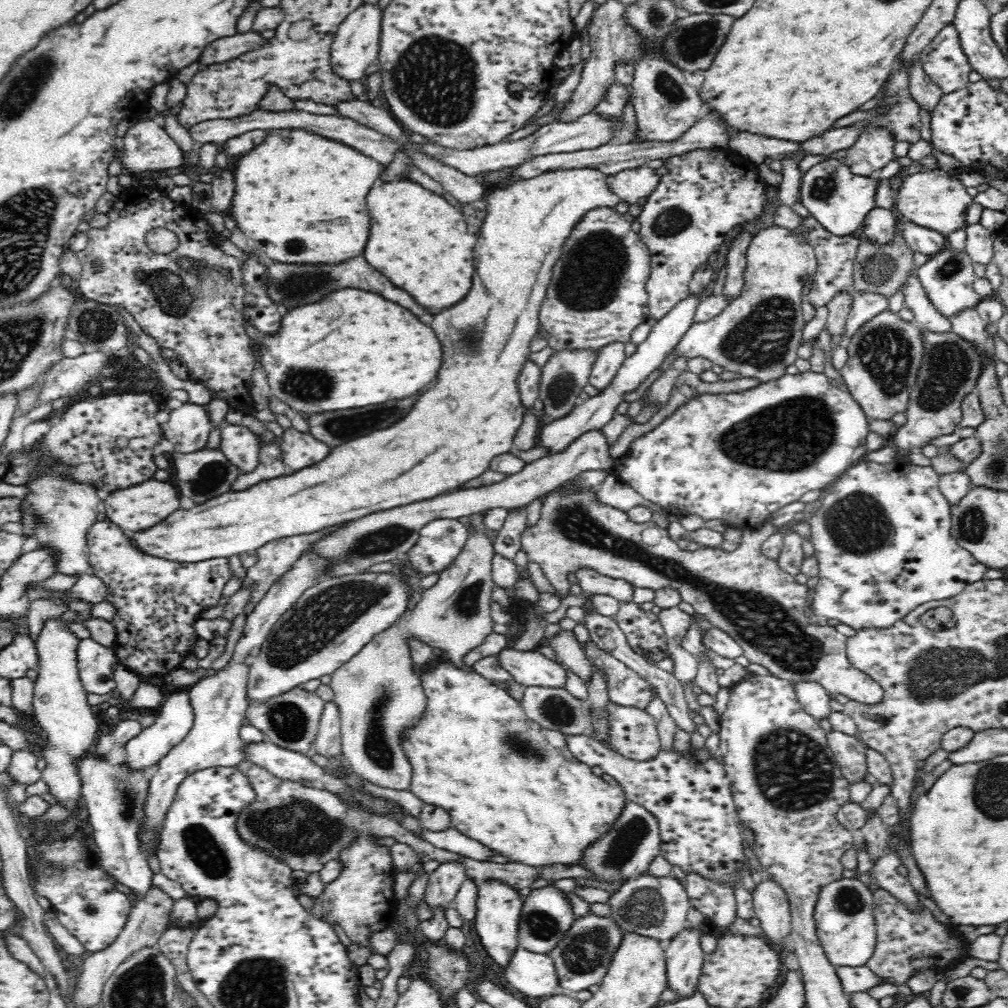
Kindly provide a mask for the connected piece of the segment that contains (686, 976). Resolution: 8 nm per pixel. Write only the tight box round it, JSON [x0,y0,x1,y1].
[664,920,717,998]

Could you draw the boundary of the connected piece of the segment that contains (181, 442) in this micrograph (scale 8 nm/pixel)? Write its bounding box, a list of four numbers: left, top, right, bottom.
[161,402,214,453]

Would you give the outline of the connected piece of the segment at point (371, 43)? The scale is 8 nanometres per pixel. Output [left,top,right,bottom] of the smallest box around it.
[331,1,382,82]

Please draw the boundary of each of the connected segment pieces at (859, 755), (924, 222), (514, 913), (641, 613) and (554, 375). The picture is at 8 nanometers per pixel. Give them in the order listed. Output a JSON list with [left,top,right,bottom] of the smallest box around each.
[[826,729,868,784],[895,168,974,236],[474,879,524,969],[614,601,670,662],[539,347,597,420]]

